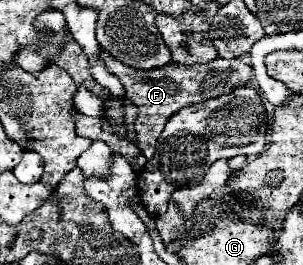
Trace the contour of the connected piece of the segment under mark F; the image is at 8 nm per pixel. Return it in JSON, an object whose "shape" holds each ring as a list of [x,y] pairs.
{"shape":[[[101,52],[101,58],[107,62],[107,68],[121,80],[125,88],[125,96],[139,108],[139,116],[135,120],[135,130],[137,130],[137,140],[139,140],[139,150],[145,154],[147,160],[155,154],[155,142],[165,126],[165,122],[179,112],[185,106],[205,102],[209,98],[217,98],[221,94],[229,94],[239,86],[249,84],[249,78],[253,74],[253,68],[247,66],[241,58],[215,58],[203,66],[189,66],[189,68],[153,68],[153,70],[137,70],[131,66],[125,66],[123,62],[117,62],[111,58],[107,52]]]}

